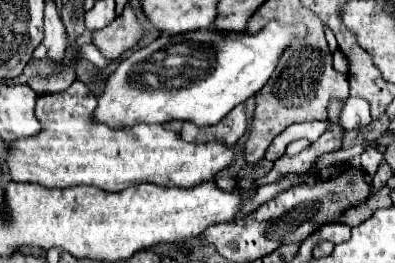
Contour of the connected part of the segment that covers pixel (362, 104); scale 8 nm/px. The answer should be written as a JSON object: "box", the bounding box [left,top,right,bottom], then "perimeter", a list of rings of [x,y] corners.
{"box":[341,98,371,130],"perimeter":[[[349,98],[341,110],[341,126],[345,130],[355,130],[367,126],[369,122],[371,122],[369,104],[361,98]]]}

